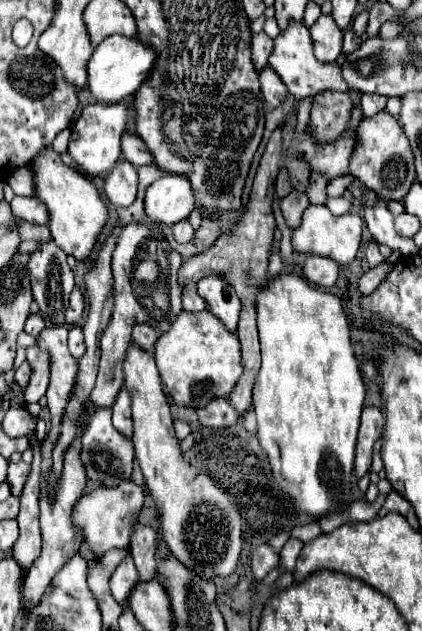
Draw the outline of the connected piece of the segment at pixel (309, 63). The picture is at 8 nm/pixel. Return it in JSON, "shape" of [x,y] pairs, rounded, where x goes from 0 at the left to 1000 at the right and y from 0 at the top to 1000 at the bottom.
{"shape":[[[690,36],[675,49],[666,49],[666,55],[652,62],[652,78],[647,78],[647,87],[637,90],[637,103],[656,113],[656,119],[666,122],[666,128],[680,135],[680,144],[699,157],[723,157],[723,154],[751,151],[756,144],[770,144],[770,141],[832,144],[832,138],[813,125],[808,109],[799,103],[761,100],[742,87],[737,52],[732,52],[732,46],[718,36]]]}

